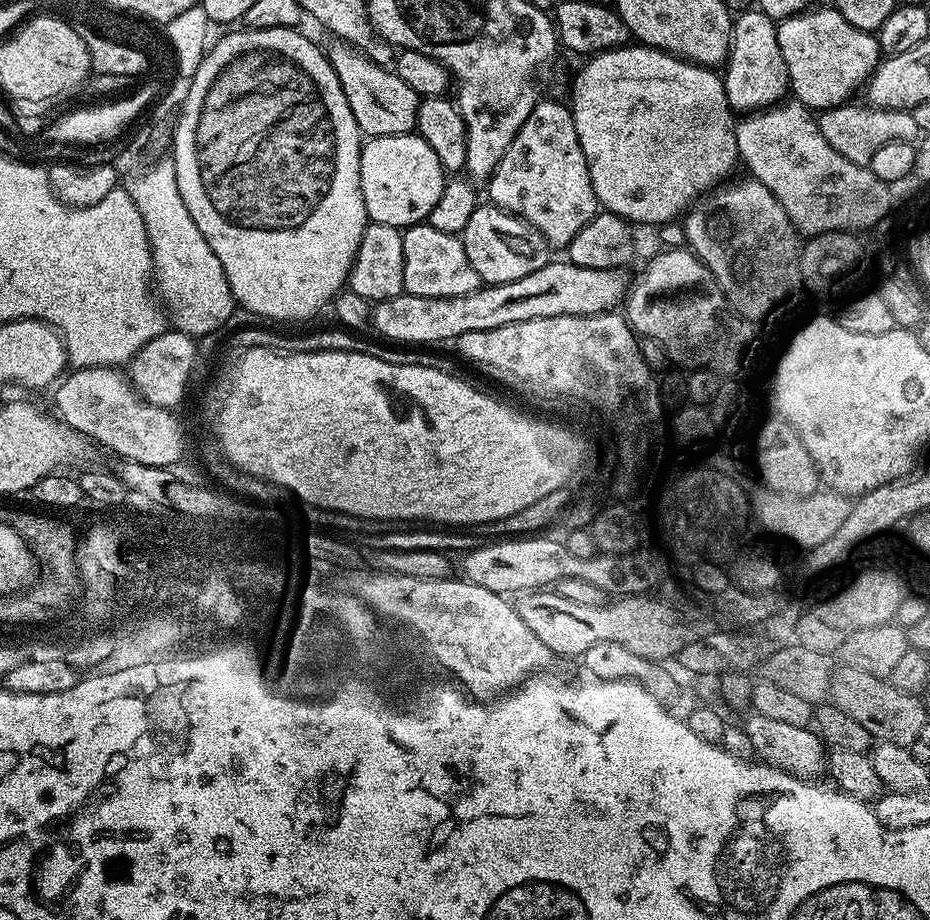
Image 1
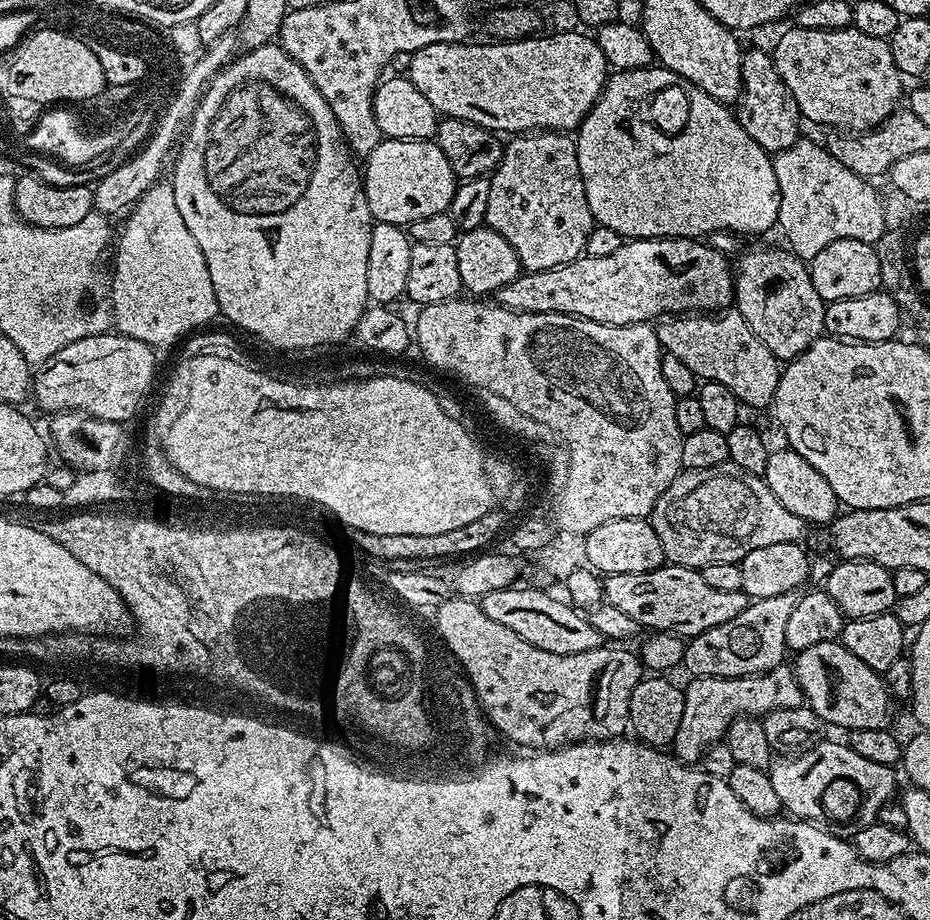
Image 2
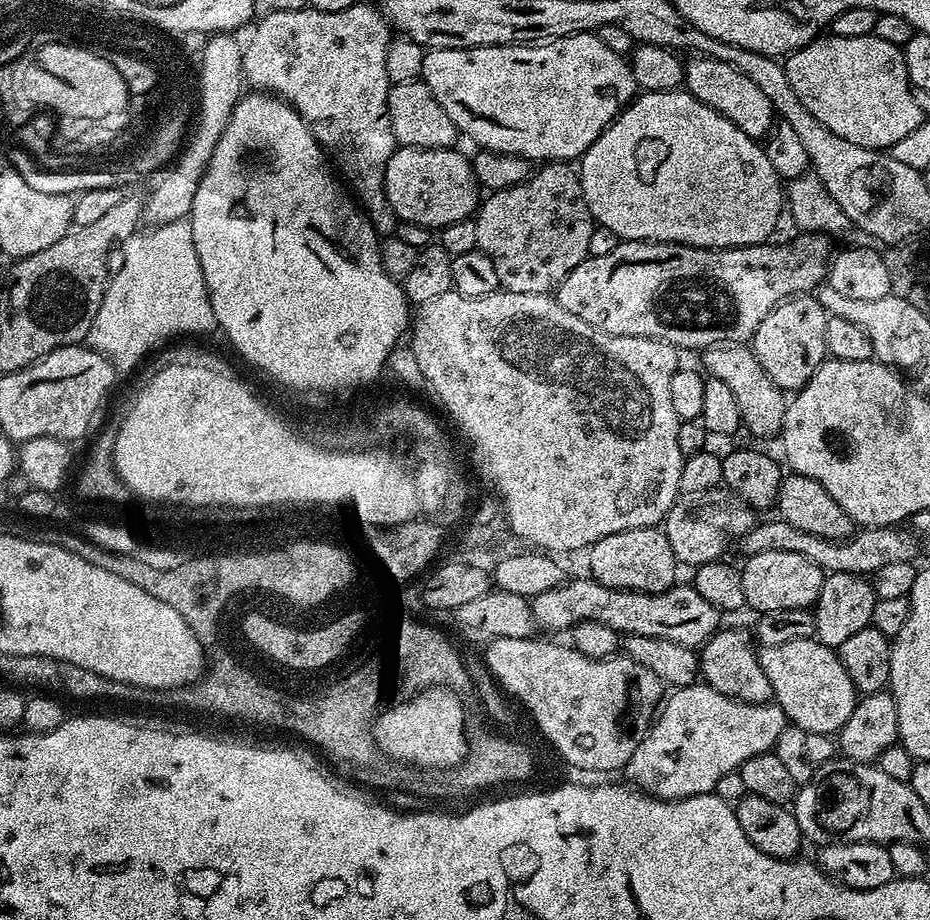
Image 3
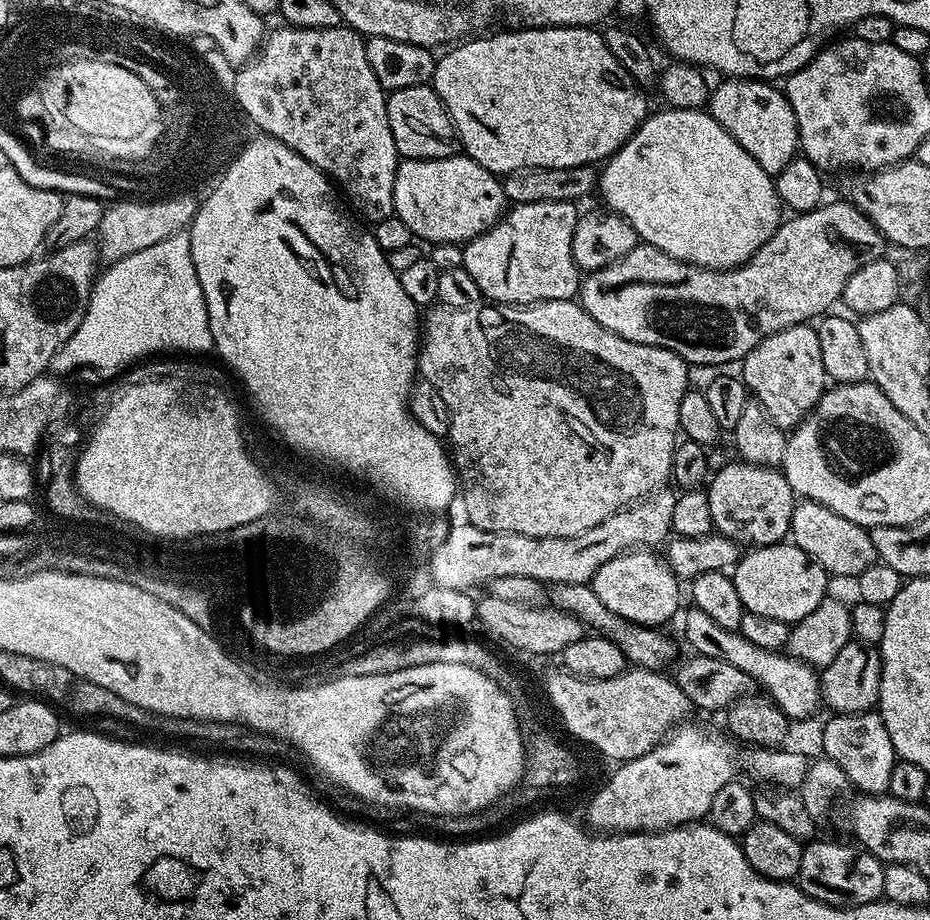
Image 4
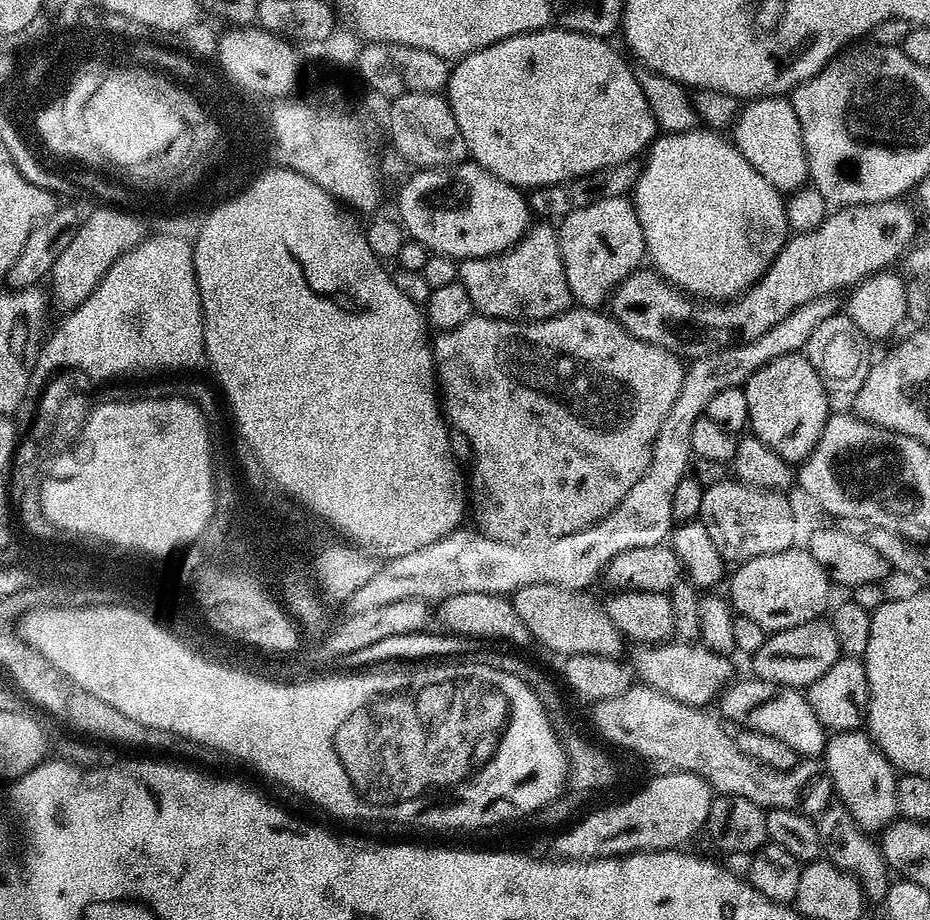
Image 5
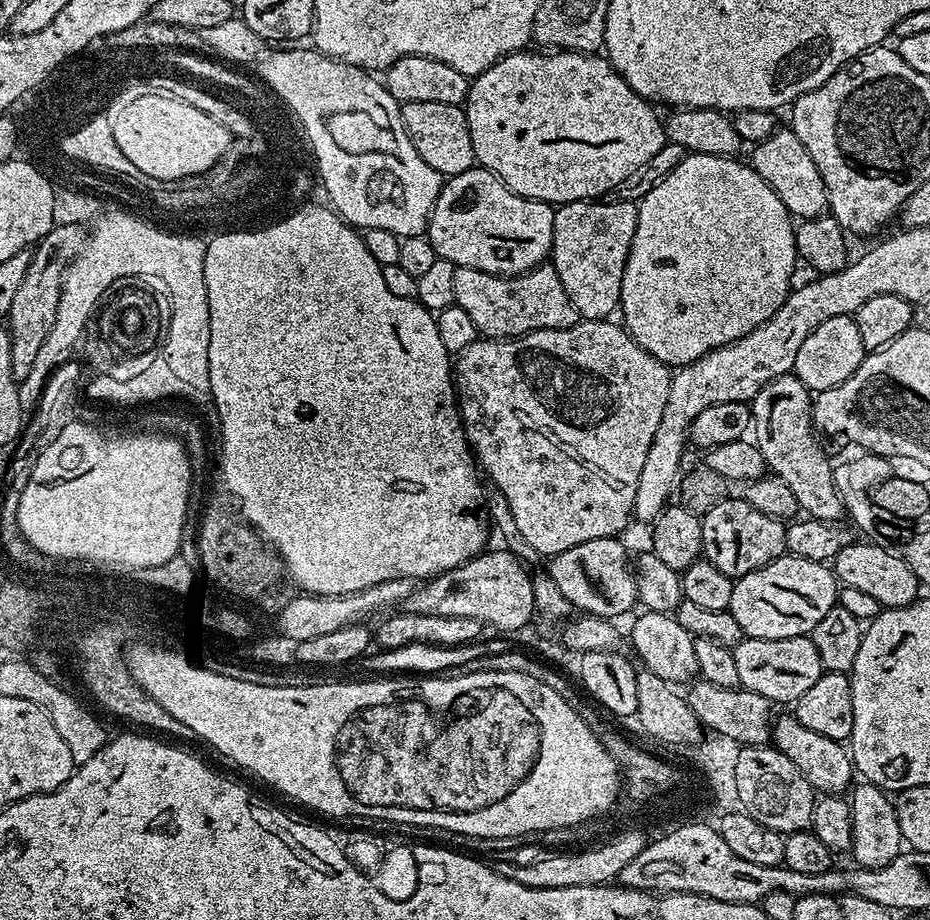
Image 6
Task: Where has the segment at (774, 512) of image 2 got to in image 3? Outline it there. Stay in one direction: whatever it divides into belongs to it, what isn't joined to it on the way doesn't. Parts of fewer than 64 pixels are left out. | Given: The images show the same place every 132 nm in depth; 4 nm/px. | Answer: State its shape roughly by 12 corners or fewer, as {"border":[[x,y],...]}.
{"border":[[727,490],[685,495],[662,521],[681,565],[721,559],[758,522]]}

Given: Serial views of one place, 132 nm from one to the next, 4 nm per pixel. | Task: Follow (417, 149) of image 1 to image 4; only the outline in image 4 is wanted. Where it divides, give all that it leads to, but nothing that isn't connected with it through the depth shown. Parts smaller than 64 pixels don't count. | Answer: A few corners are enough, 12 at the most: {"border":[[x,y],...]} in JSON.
{"border":[[467,154],[405,160],[394,214],[429,245],[465,245],[506,211]]}

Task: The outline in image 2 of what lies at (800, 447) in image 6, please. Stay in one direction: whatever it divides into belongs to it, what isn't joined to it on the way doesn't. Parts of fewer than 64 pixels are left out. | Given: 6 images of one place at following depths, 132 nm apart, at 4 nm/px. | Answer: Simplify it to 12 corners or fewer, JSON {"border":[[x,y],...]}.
{"border":[[787,247],[734,264],[734,308],[781,362],[824,332],[826,301]]}

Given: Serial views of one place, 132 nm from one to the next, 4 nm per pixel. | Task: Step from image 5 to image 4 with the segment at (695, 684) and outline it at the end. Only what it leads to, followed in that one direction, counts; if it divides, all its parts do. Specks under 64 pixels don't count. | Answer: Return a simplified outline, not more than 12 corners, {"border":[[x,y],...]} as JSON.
{"border":[[591,583],[553,584],[553,607],[622,650],[629,665],[664,670],[676,656],[663,631],[606,610]]}

